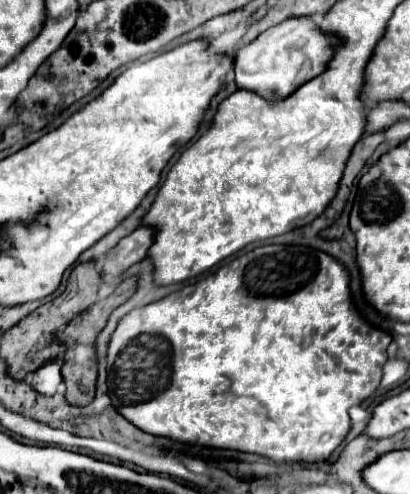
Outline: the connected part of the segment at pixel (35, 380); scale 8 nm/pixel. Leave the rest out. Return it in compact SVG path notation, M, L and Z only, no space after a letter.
M50 361L50 363L46 363L44 367L40 367L38 371L32 373L30 387L34 387L34 391L38 391L40 395L56 395L60 383L62 383L60 363Z

